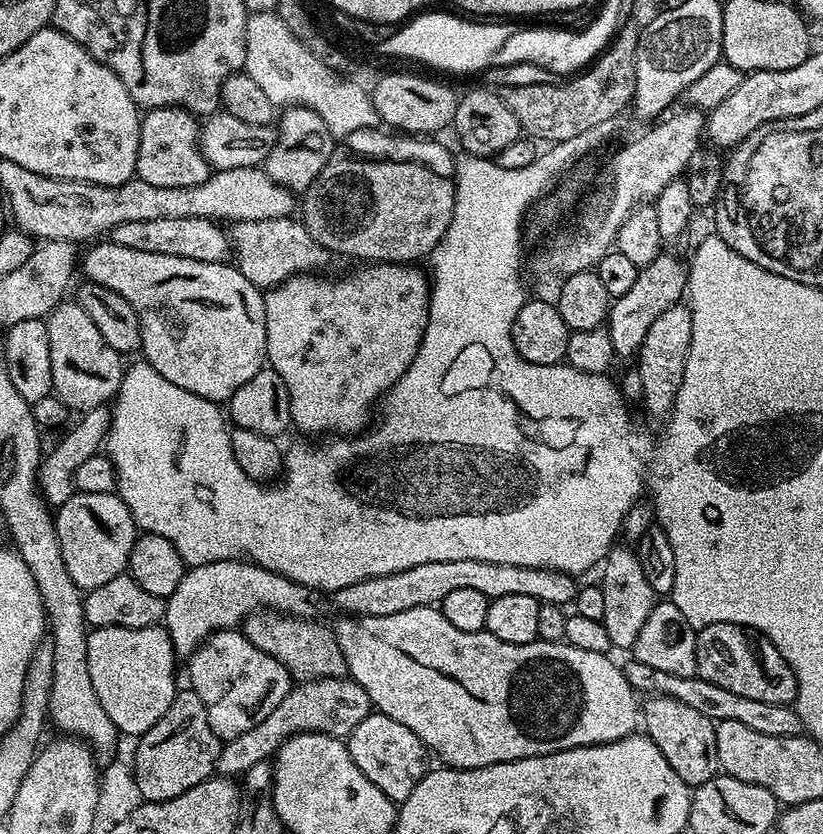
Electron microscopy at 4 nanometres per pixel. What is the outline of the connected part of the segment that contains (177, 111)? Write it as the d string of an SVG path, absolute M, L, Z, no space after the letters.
M149 108L143 113L138 138L138 162L136 176L142 182L150 182L150 186L198 186L198 182L206 182L210 174L210 165L200 149L201 125L197 117L185 108Z

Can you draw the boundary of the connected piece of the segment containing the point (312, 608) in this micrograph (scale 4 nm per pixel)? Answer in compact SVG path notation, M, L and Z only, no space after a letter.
M244 558L198 564L185 571L182 582L178 582L178 590L174 590L174 594L166 598L162 627L170 634L170 642L177 657L187 658L215 632L227 632L243 625L244 620L252 612L271 610L297 618L315 617L317 615L315 612L320 608L320 596L319 591L307 588L305 584L295 584L277 572L271 572L269 568L263 568L260 564L253 564Z

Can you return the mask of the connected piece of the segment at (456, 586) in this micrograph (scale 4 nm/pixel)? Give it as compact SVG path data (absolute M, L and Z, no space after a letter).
M470 558L451 560L450 562L422 562L422 566L410 566L410 570L398 570L394 574L386 574L378 578L366 578L362 582L354 582L345 588L335 589L331 593L332 604L337 613L350 616L385 616L386 614L402 614L402 610L415 608L434 608L439 606L446 594L453 590L478 590L486 594L489 600L497 600L505 594L530 594L530 598L545 604L568 606L575 601L577 581L566 572L554 572L550 568L527 568L526 566L510 566L496 562L478 562Z

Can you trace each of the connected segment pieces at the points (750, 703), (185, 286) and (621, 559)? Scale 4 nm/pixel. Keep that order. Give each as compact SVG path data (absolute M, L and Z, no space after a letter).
M635 659L628 665L625 663L622 671L633 692L648 696L669 696L698 710L698 714L706 714L706 718L714 722L742 722L742 726L750 726L750 730L758 730L758 734L770 734L774 738L790 738L804 732L804 723L800 721L800 715L792 704L757 702L754 698L742 698L730 690L722 690L722 686L714 686L714 682L706 682L701 676L678 678L674 674L662 674L662 670L653 670L651 666Z
M96 242L91 245L92 248L88 253L82 256L82 272L85 272L87 279L94 284L101 284L110 290L114 290L114 294L118 294L122 298L126 298L126 302L130 302L130 306L134 306L134 310L140 319L140 333L142 334L143 359L150 366L154 366L154 370L158 370L158 374L162 374L162 378L166 378L166 382L174 382L174 386L182 386L182 390L190 390L190 394L198 394L198 398L206 398L217 402L226 402L234 394L234 390L238 390L238 386L243 386L245 382L250 382L250 378L254 378L254 374L258 374L258 370L265 367L266 364L266 310L264 309L264 297L261 289L249 282L249 280L240 273L239 268L231 263L215 264L214 262L198 262L190 258L178 258L170 254L146 254L146 250L130 250L126 246L118 246L111 242Z
M613 545L602 564L604 576L600 578L600 585L605 599L602 622L606 626L613 649L630 650L656 603L656 595L646 579L646 574L642 571L639 555L633 549L631 551L626 548L627 545L621 545Z

